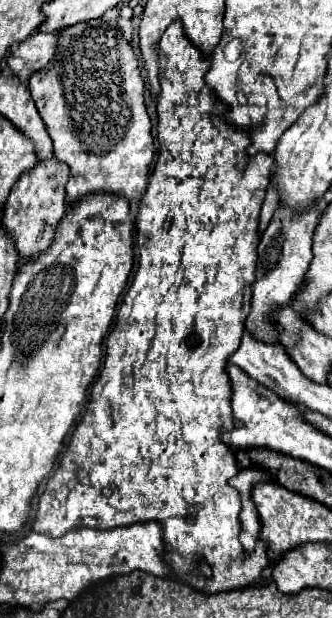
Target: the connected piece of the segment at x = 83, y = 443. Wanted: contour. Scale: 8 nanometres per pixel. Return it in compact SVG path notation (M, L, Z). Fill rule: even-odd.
M172 22L166 32L162 34L158 42L158 54L160 54L160 92L156 96L158 102L158 160L154 164L154 170L150 174L146 192L142 196L140 208L138 208L138 252L140 252L140 266L134 276L132 286L122 298L118 316L116 316L116 326L106 338L106 356L104 356L104 366L98 376L98 380L92 386L88 408L80 422L76 424L68 446L62 454L62 460L52 474L52 478L46 484L46 490L42 492L42 498L38 498L38 512L32 524L34 532L46 532L50 536L62 536L72 528L100 528L108 530L114 526L130 526L136 522L160 522L162 528L168 530L168 554L164 554L166 564L172 568L168 574L174 580L186 582L192 588L200 592L222 592L222 590L238 590L254 584L266 584L262 578L262 570L272 564L272 558L268 556L268 544L258 540L256 550L246 552L240 544L240 532L242 524L238 522L240 516L240 494L234 490L228 480L238 474L238 466L234 466L234 458L230 458L230 448L220 440L220 432L228 430L234 426L234 414L230 408L230 396L232 396L232 386L228 384L228 356L234 354L240 346L240 338L244 332L244 322L246 314L250 312L250 300L252 300L252 284L254 284L254 270L256 270L256 260L258 260L258 216L260 208L264 202L266 188L270 184L270 172L272 172L272 156L270 154L246 154L246 148L250 146L250 134L244 128L234 128L224 120L224 104L218 100L214 90L206 84L204 76L210 70L210 56L204 56L186 36L182 22ZM204 560L212 568L212 576L206 578L198 570L198 562Z

